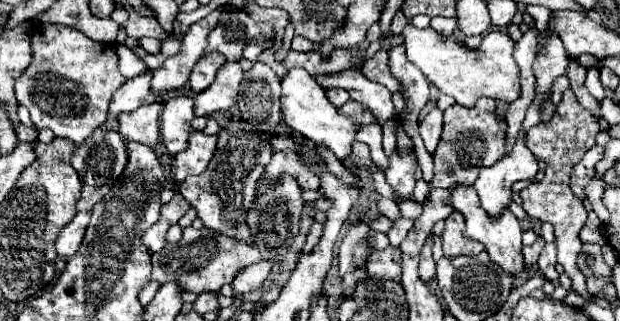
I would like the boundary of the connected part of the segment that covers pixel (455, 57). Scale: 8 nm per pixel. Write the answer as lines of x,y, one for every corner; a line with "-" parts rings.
408,25
402,35
406,37
404,47
408,51
408,61
414,63
442,93
454,97
458,105
474,107
480,97
490,97
490,99
506,101
506,103
512,103
512,101
516,101
520,97
520,69
518,69
518,65
514,61
514,41
510,39
508,33
504,33
504,31
490,31
482,39
482,51
468,49
464,43
458,43
454,37
442,39
432,27
416,29
414,25

